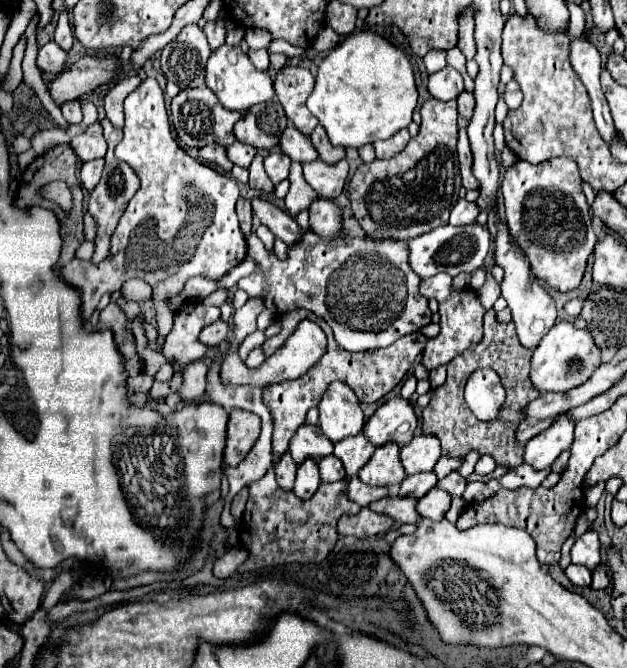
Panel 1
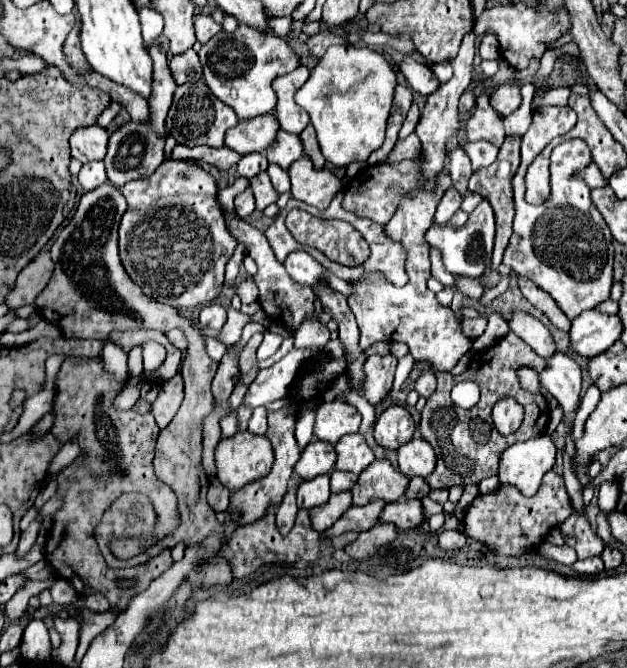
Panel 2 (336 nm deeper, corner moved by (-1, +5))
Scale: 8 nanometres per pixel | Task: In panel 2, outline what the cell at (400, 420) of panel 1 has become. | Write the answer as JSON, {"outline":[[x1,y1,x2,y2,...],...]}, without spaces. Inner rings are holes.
{"outline":[[401,405,387,407,375,423,375,441,385,449,399,449,403,443,411,441,413,433,415,433,413,417]]}

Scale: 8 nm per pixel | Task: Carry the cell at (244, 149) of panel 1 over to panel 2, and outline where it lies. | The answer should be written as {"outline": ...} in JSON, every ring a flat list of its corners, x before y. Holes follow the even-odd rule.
{"outline":[[247,153,241,157,241,161,237,163,237,171,241,177,253,177,259,171,267,169,267,159,261,153]]}

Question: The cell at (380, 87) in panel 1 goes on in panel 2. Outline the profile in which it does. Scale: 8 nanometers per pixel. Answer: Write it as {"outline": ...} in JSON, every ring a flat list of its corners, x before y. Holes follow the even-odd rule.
{"outline":[[351,43,331,45,317,61,307,83,295,93,295,103,311,115,321,151,335,167,367,161,385,139,385,125,395,99,397,75,377,51]]}

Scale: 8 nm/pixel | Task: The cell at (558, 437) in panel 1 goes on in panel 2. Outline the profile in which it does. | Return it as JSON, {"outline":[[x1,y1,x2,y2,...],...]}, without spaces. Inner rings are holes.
{"outline":[[541,435,507,447,499,461,499,481,519,487,523,495,535,495,543,475,555,465,557,447,551,435]]}

